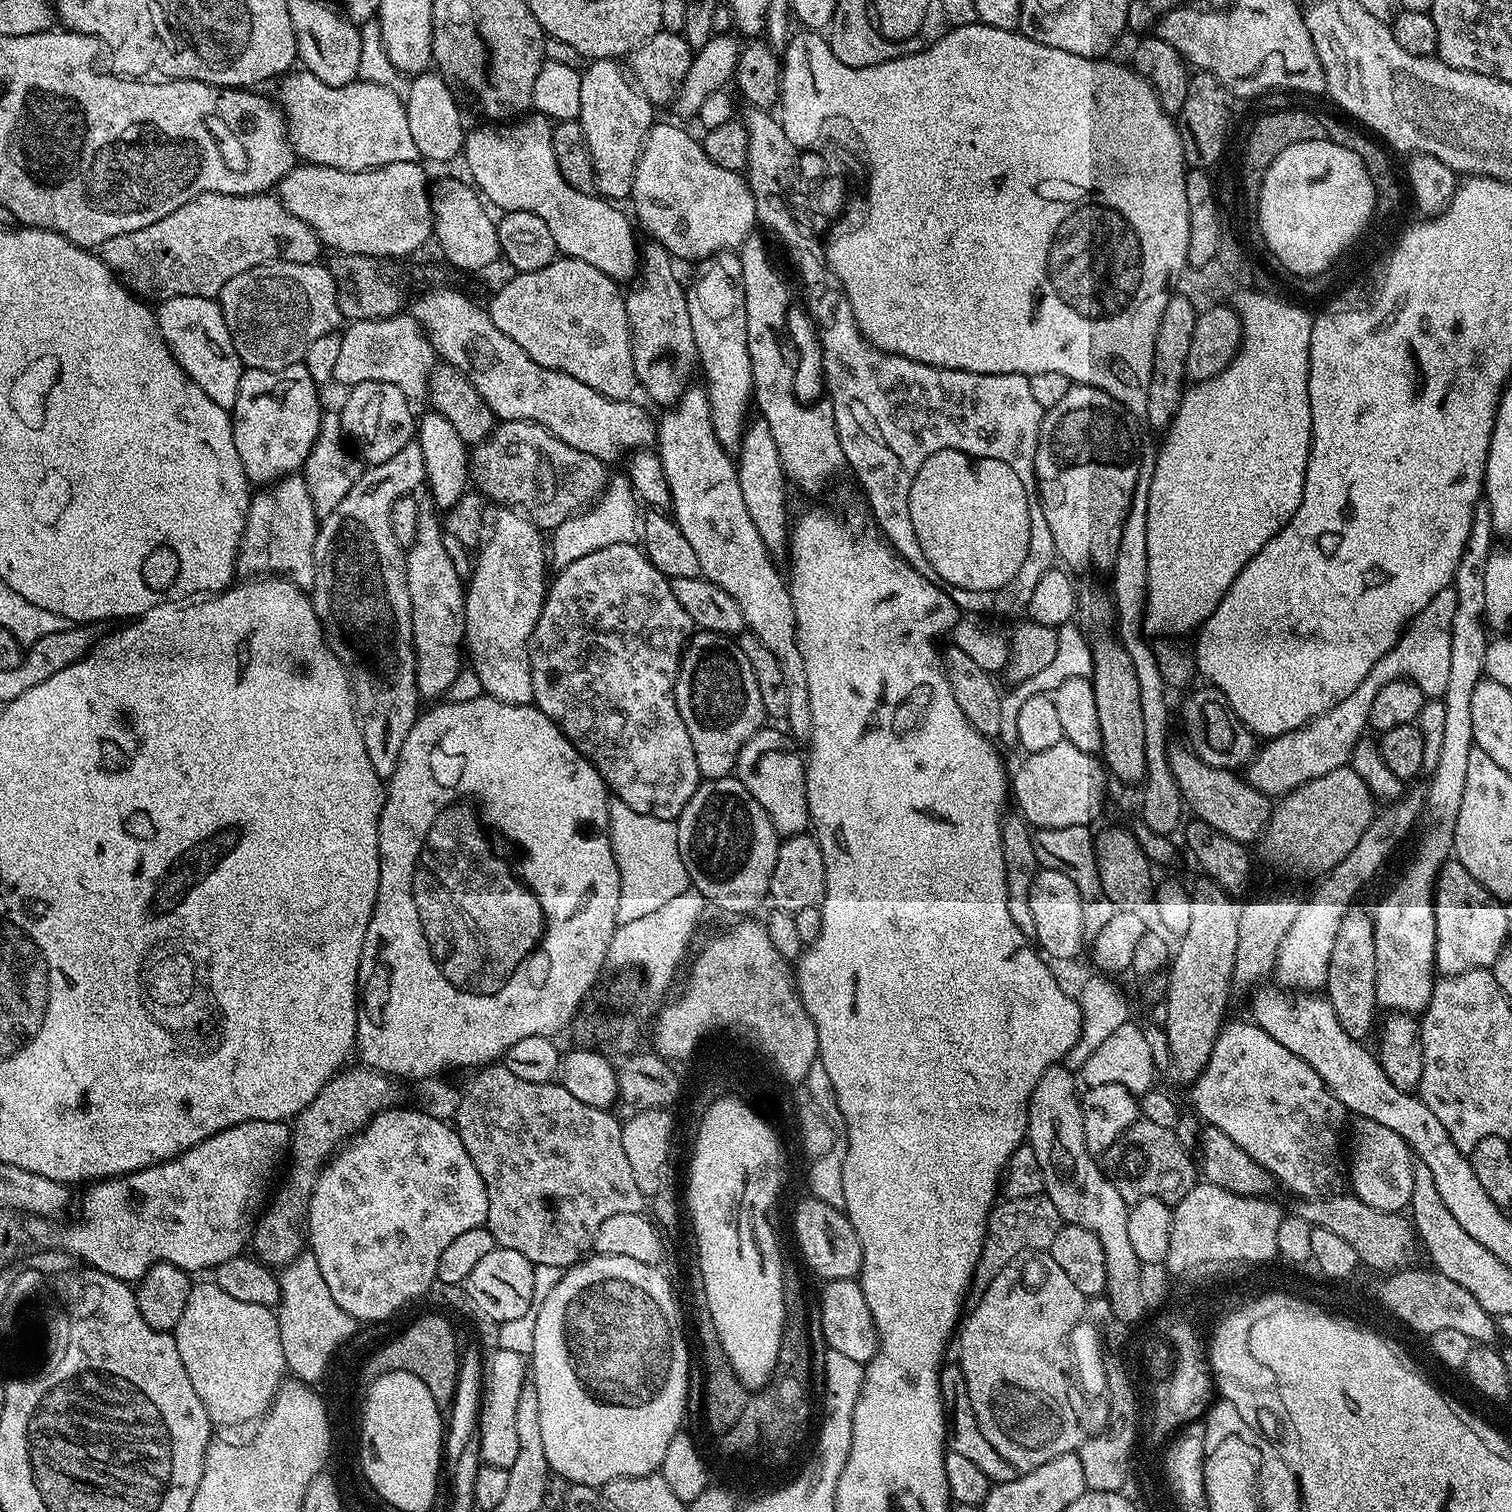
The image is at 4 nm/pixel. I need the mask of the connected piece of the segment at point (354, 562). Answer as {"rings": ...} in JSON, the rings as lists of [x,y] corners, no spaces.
{"rings":[[[414,438],[409,444],[402,446],[402,450],[398,450],[398,454],[394,454],[394,458],[386,458],[386,462],[378,462],[365,467],[358,482],[354,482],[354,486],[350,486],[350,494],[346,494],[346,498],[342,498],[342,502],[338,502],[338,506],[334,506],[334,510],[329,516],[323,517],[319,521],[316,533],[316,549],[314,550],[316,577],[314,578],[314,586],[310,590],[310,599],[318,614],[320,624],[324,628],[324,640],[328,643],[330,651],[338,658],[338,662],[342,662],[348,675],[348,681],[352,687],[352,699],[356,705],[356,714],[362,730],[362,738],[366,742],[366,754],[370,757],[370,766],[374,766],[374,774],[378,774],[378,778],[385,782],[391,780],[394,770],[398,766],[398,754],[402,754],[402,742],[406,742],[406,734],[410,734],[422,708],[422,698],[416,690],[416,655],[412,645],[412,607],[410,606],[410,590],[406,582],[406,562],[404,561],[406,548],[405,545],[398,542],[398,538],[394,538],[394,529],[390,526],[390,510],[398,498],[413,495],[417,491],[415,488],[419,484],[421,487],[425,483],[425,474],[426,462],[422,459],[422,446],[419,440]]]}

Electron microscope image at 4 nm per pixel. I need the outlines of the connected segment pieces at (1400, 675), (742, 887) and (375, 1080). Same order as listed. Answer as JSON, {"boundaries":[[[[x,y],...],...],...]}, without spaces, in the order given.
{"boundaries":[[[[1452,587],[1438,590],[1438,594],[1430,598],[1426,610],[1408,623],[1399,642],[1386,655],[1378,658],[1378,662],[1374,662],[1374,670],[1358,682],[1358,690],[1354,690],[1354,694],[1342,698],[1338,706],[1326,710],[1326,714],[1315,716],[1310,723],[1281,736],[1271,737],[1265,743],[1268,745],[1257,751],[1246,768],[1248,783],[1269,798],[1279,798],[1314,778],[1322,778],[1322,774],[1330,774],[1330,770],[1345,767],[1352,759],[1354,746],[1368,728],[1374,697],[1389,682],[1409,680],[1418,686],[1418,690],[1422,690],[1425,698],[1443,697],[1450,679],[1450,630],[1454,626],[1454,610],[1457,607],[1458,594]]],[[[735,775],[717,780],[704,780],[696,788],[696,793],[686,802],[679,820],[678,850],[686,866],[686,874],[691,887],[697,888],[709,905],[717,904],[724,912],[752,914],[756,907],[768,896],[770,878],[774,874],[774,862],[780,849],[776,827],[772,820],[758,806],[754,794]]],[[[363,1066],[349,1067],[336,1073],[322,1086],[322,1090],[295,1116],[290,1124],[290,1157],[292,1165],[288,1177],[280,1188],[280,1193],[263,1209],[257,1219],[250,1241],[255,1259],[269,1266],[283,1266],[299,1256],[306,1240],[302,1235],[302,1225],[306,1220],[308,1200],[316,1185],[316,1178],[326,1161],[349,1138],[361,1132],[369,1122],[386,1108],[397,1103],[400,1092],[395,1088],[393,1077],[382,1072],[373,1072]]]]}

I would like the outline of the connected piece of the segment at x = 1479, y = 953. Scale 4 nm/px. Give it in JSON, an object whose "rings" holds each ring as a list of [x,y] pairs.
{"rings":[[[1449,859],[1447,864],[1440,867],[1436,875],[1436,897],[1434,898],[1434,922],[1436,923],[1436,970],[1440,976],[1457,976],[1466,970],[1475,968],[1491,969],[1492,964],[1500,957],[1509,943],[1505,905],[1496,897],[1491,896],[1462,866],[1459,860]]]}

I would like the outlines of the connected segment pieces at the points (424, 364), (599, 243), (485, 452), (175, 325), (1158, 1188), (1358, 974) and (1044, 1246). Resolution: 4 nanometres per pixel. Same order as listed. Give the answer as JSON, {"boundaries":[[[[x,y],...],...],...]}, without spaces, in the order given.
{"boundaries":[[[[397,314],[385,320],[354,320],[347,327],[342,332],[340,357],[332,375],[337,385],[390,382],[390,386],[398,386],[409,398],[427,393],[428,376],[436,367],[438,357],[424,329],[411,314]]],[[[528,114],[511,122],[484,122],[481,128],[476,128],[473,132],[471,129],[465,135],[462,153],[462,161],[464,160],[469,174],[472,175],[471,183],[478,189],[480,196],[493,209],[500,208],[501,213],[538,214],[538,218],[542,218],[542,222],[550,226],[550,235],[554,237],[557,253],[590,262],[590,266],[598,266],[598,270],[617,282],[628,279],[631,281],[638,272],[638,244],[636,248],[636,236],[632,233],[633,221],[628,221],[616,209],[619,207],[615,203],[596,194],[574,190],[574,186],[570,186],[566,178],[562,178],[558,162],[554,162],[552,130],[553,125],[548,117],[539,114]]],[[[502,420],[480,444],[470,452],[470,480],[481,497],[494,500],[505,509],[528,517],[541,530],[556,529],[560,523],[589,507],[600,496],[610,479],[605,461],[594,454],[582,454],[574,446],[566,446],[562,438],[550,434],[529,420]]],[[[179,296],[159,301],[155,314],[162,338],[174,354],[178,366],[182,366],[182,370],[186,370],[186,374],[190,374],[190,378],[206,390],[213,402],[230,410],[238,398],[238,386],[246,369],[238,350],[234,350],[234,338],[230,338],[219,303],[215,299]]],[[[1143,1118],[1132,1124],[1130,1130],[1126,1130],[1122,1138],[1118,1138],[1118,1142],[1104,1152],[1102,1167],[1118,1194],[1122,1194],[1122,1198],[1129,1202],[1158,1198],[1169,1206],[1175,1206],[1179,1200],[1186,1198],[1186,1194],[1190,1194],[1198,1182],[1197,1161],[1176,1137],[1175,1131]]],[[[1357,906],[1349,907],[1348,913],[1338,926],[1338,934],[1334,938],[1334,950],[1330,950],[1330,966],[1326,974],[1323,991],[1334,1006],[1334,1014],[1342,1030],[1350,1034],[1350,1038],[1361,1042],[1373,1035],[1377,1027],[1376,1012],[1376,963],[1374,962],[1374,920]]],[[[1047,1194],[1013,1200],[1001,1199],[993,1207],[992,1213],[988,1215],[988,1224],[982,1229],[984,1244],[979,1245],[980,1257],[976,1263],[976,1272],[972,1275],[971,1291],[976,1294],[985,1292],[990,1282],[994,1282],[994,1278],[1006,1270],[1006,1266],[1017,1263],[1025,1254],[1040,1254],[1051,1249],[1061,1227],[1058,1210]]]]}

